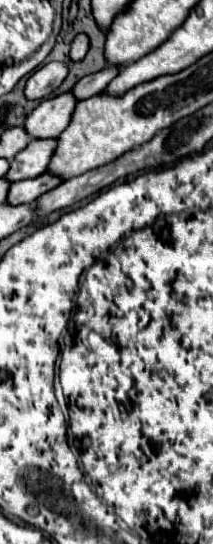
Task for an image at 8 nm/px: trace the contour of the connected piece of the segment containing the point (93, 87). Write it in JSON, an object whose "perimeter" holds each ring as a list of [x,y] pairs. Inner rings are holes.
{"perimeter":[[[106,65],[102,71],[96,71],[96,75],[86,75],[86,79],[80,79],[76,85],[74,85],[74,95],[82,101],[82,99],[88,99],[96,93],[102,93],[108,83],[122,71],[122,67],[110,67]]]}

